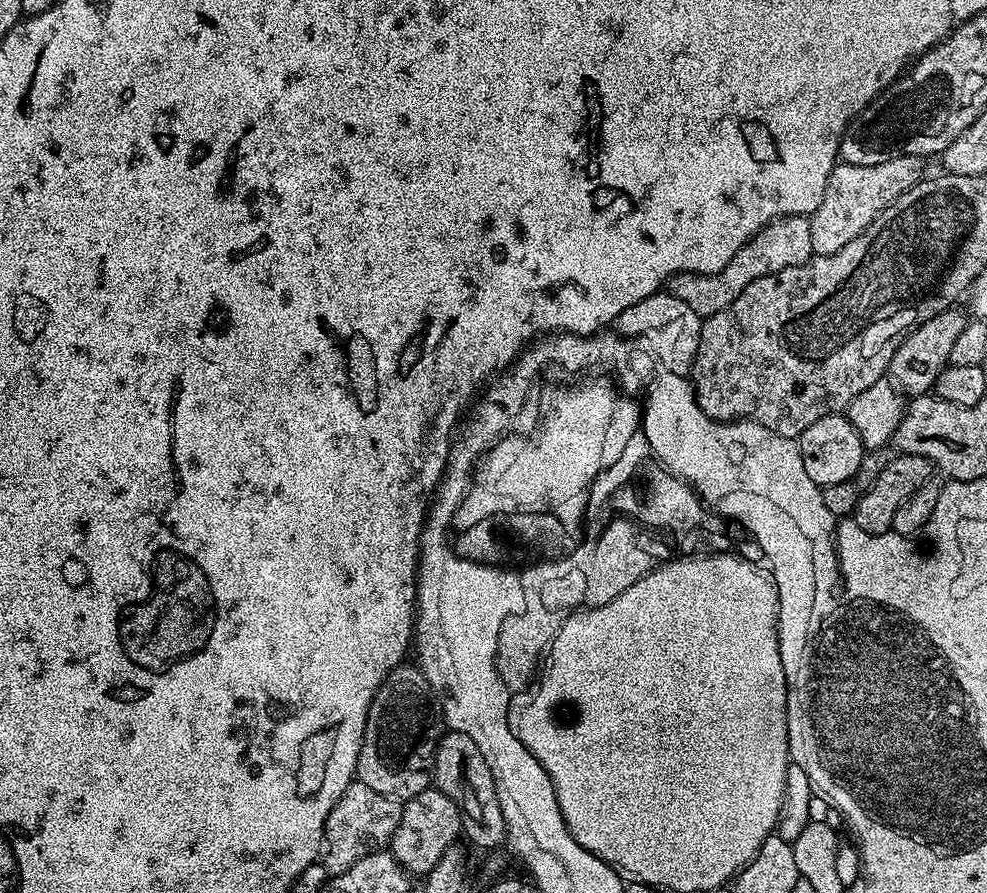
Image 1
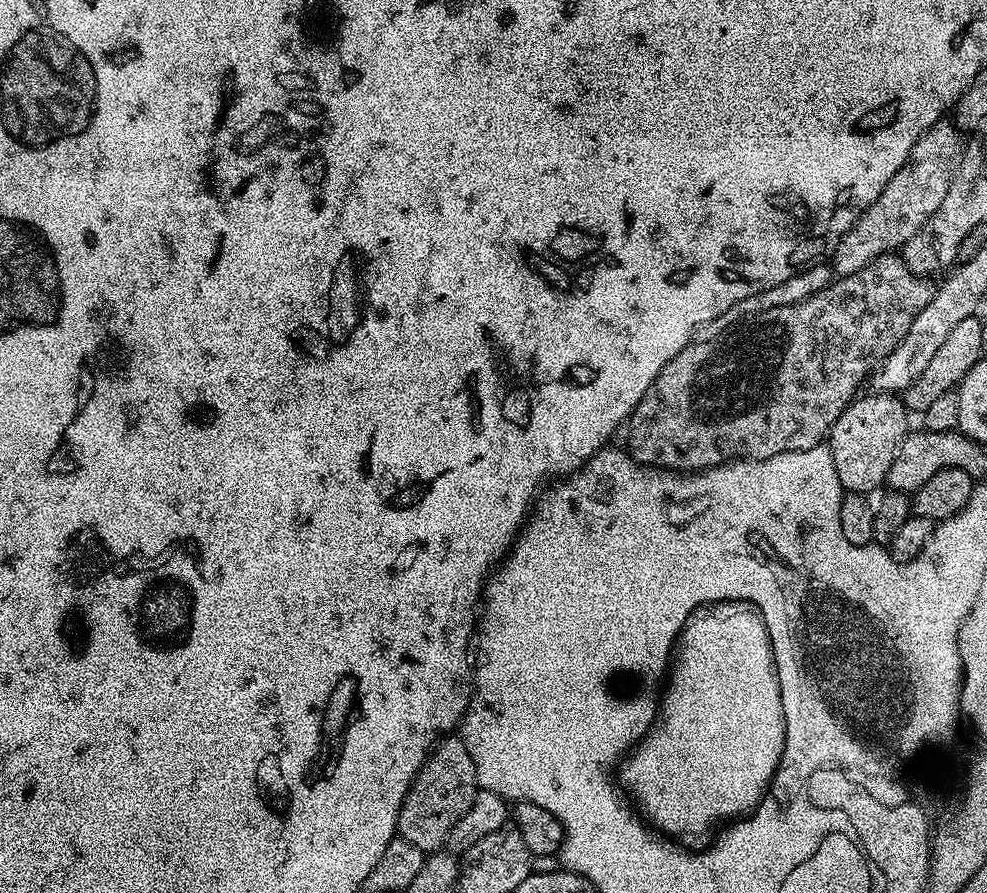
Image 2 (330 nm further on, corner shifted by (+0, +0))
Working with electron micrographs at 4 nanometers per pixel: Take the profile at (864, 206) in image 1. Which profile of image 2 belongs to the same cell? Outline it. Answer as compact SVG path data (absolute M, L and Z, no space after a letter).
M947 119L939 120L922 134L922 138L918 138L918 142L914 146L914 150L910 150L910 158L902 166L902 170L898 170L898 174L894 174L894 178L890 178L890 182L886 182L886 190L882 190L882 194L878 194L876 201L856 219L854 226L840 239L838 246L832 252L830 267L837 277L858 274L858 270L862 270L862 266L870 266L870 262L874 262L874 258L887 256L903 249L904 243L910 238L914 238L914 234L918 234L918 230L926 222L926 218L930 218L930 214L934 214L934 210L938 210L938 206L942 206L942 198L946 198L946 190L950 190L950 182L956 176L965 143L966 140L961 129Z

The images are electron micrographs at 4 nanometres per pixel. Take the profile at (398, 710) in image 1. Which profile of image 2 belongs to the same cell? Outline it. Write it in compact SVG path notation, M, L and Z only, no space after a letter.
M449 734L443 737L428 753L427 760L402 802L396 823L399 839L418 846L418 850L425 854L441 851L447 845L450 830L454 830L458 818L462 818L462 814L470 810L477 791L476 771L470 750L466 750L459 735Z

